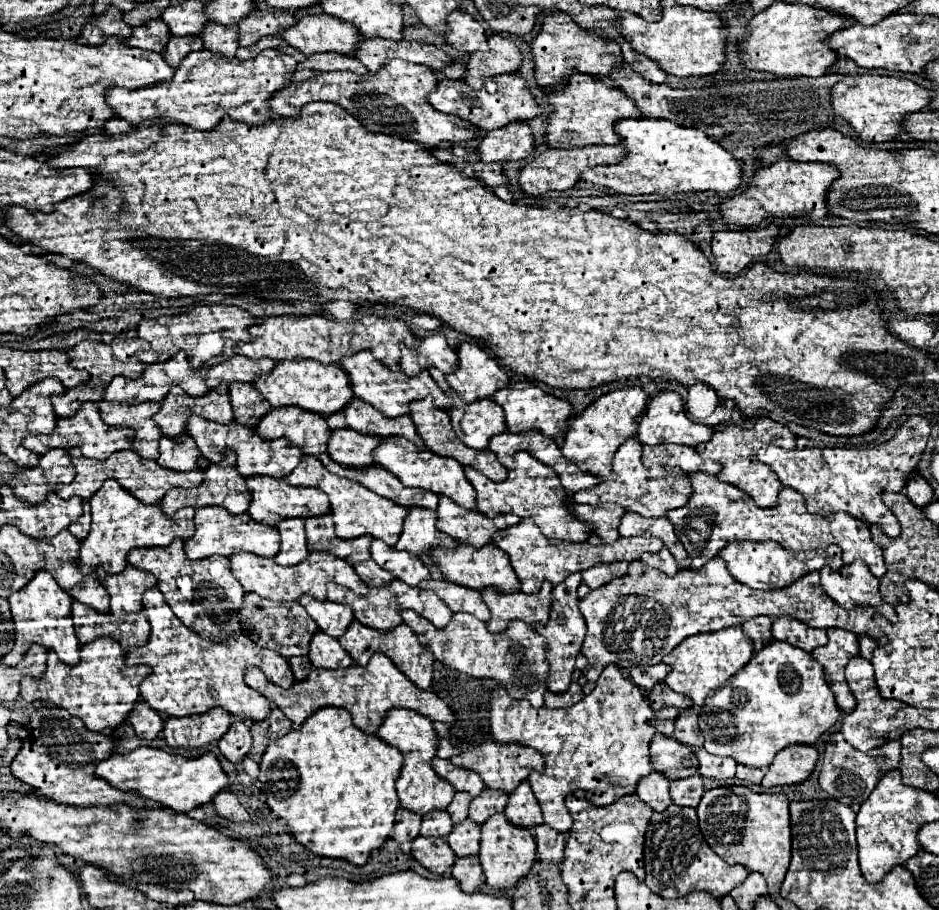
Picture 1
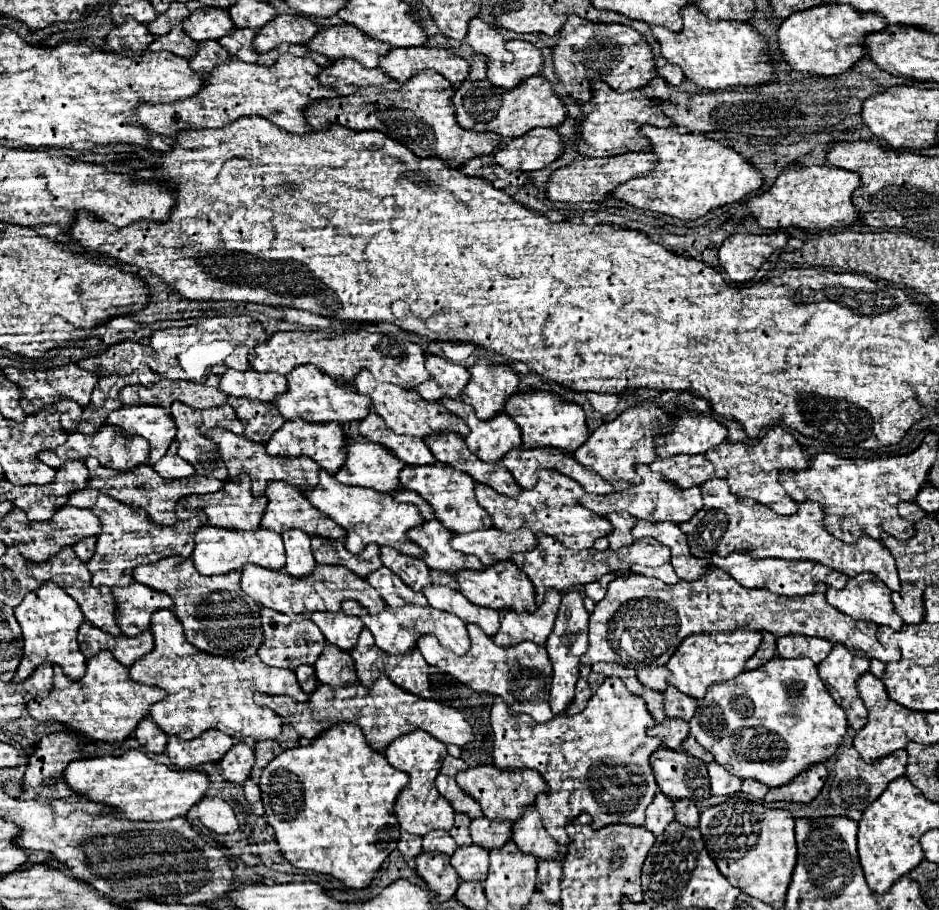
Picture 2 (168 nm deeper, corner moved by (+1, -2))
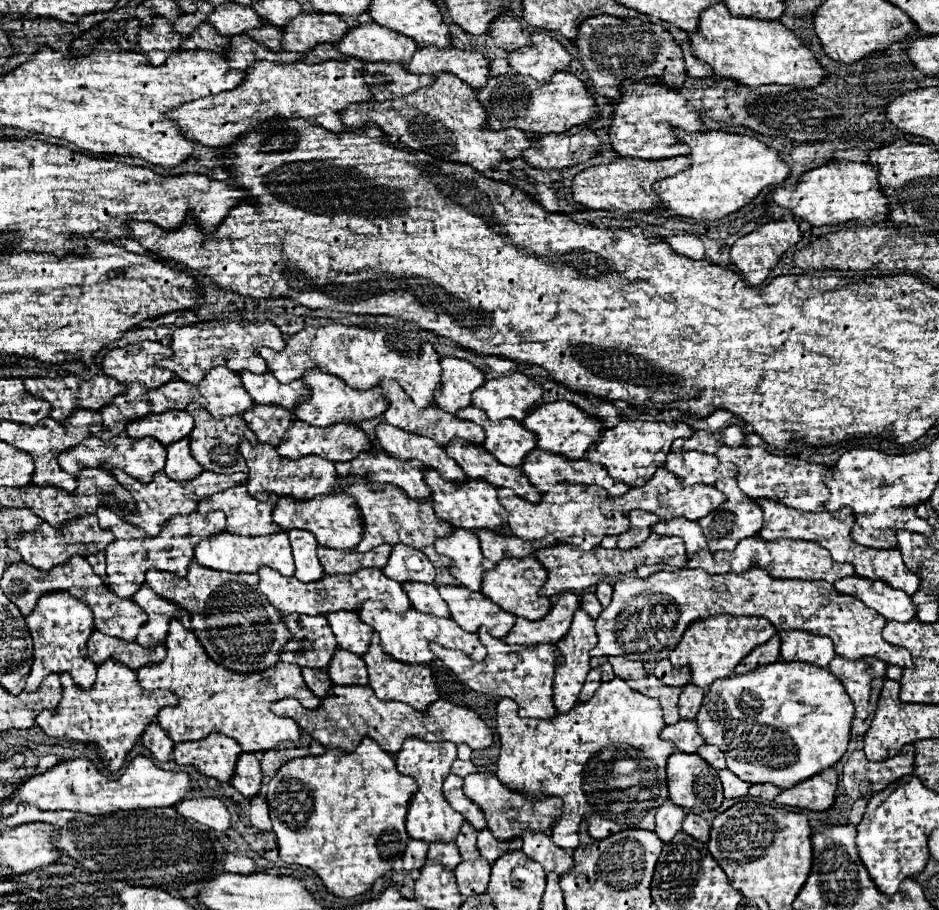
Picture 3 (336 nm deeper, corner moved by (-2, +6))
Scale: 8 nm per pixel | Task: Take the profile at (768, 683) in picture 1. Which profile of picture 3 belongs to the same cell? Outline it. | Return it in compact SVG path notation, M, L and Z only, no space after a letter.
M780 659L744 675L716 679L704 693L696 723L706 743L730 755L728 769L740 779L788 789L842 759L852 717L852 699L828 669Z

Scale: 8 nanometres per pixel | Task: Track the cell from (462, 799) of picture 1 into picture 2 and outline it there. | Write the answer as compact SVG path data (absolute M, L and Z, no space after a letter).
M459 813L455 815L455 825L453 825L453 829L449 831L449 835L455 839L457 845L471 845L471 843L473 843L471 837L469 837L469 823L471 823L469 817L459 815Z

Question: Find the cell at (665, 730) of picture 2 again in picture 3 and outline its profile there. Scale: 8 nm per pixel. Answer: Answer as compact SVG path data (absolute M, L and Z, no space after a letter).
M680 719L676 725L666 725L660 737L672 741L676 749L684 753L696 753L698 747L704 745L704 739L698 733L696 721L690 721L690 719Z

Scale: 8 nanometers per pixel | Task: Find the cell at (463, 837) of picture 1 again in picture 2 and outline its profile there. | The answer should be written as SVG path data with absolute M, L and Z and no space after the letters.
M479 845L459 847L451 857L451 865L461 881L483 881L489 873L489 853Z

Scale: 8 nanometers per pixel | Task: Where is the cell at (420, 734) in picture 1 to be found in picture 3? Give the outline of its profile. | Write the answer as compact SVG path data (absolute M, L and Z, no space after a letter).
M408 737L402 749L394 755L396 767L402 775L410 775L418 783L418 791L412 795L406 815L406 831L410 837L424 839L424 841L454 841L464 817L450 807L450 803L442 795L444 775L450 773L450 765L456 759L456 745L450 741L444 743L428 743L420 737Z

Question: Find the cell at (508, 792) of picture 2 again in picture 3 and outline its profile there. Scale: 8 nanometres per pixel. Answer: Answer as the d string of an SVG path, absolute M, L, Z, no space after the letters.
M470 773L464 777L464 793L484 811L488 829L496 839L512 839L524 829L542 829L548 833L556 817L560 817L560 797L528 797L526 793L508 789L502 781L498 781L498 777L490 773Z

